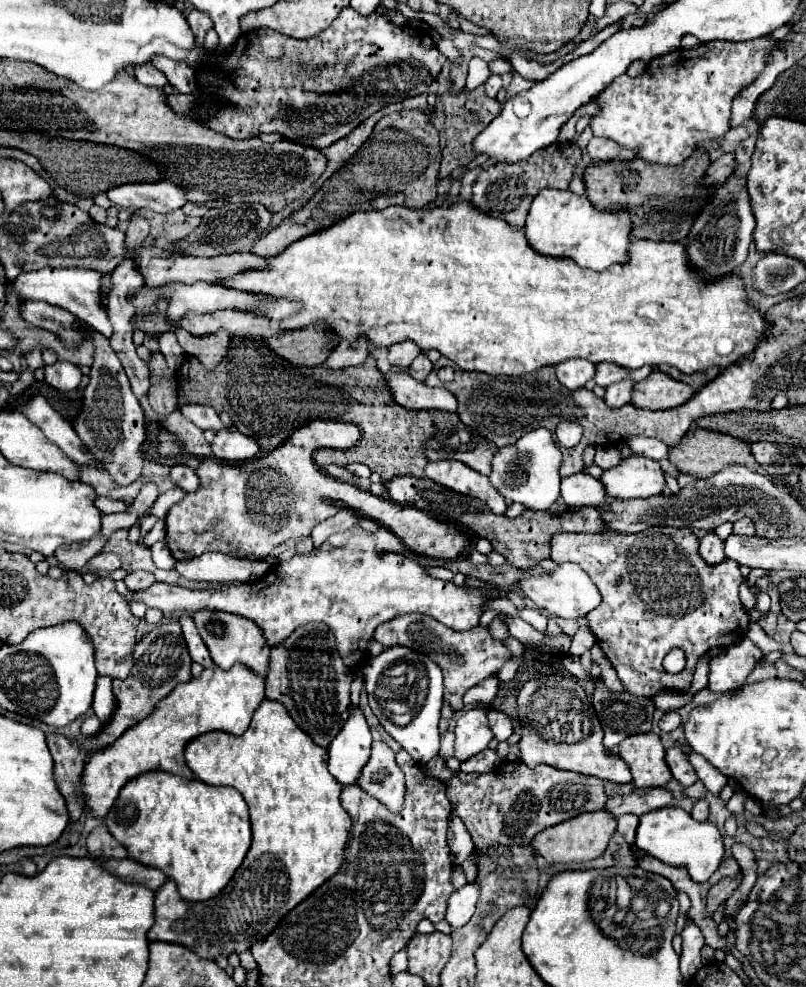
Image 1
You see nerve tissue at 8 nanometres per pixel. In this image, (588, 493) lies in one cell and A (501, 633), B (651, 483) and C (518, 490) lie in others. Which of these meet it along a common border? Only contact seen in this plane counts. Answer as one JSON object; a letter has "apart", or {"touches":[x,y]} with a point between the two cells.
{"A":"apart","B":{"touches":[605,489]},"C":{"touches":[560,487]}}

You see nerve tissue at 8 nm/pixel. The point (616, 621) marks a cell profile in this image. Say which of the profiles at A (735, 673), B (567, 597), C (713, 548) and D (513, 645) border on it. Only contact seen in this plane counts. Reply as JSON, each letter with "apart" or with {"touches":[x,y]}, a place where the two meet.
{"A":{"touches":[735,642]},"B":{"touches":[590,579]},"C":{"touches":[701,555]},"D":"apart"}

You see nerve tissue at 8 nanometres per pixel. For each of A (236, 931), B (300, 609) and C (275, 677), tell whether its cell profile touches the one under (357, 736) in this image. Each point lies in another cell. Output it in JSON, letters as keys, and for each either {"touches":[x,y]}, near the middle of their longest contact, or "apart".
{"A":{"touches":[329,769]},"B":"apart","C":{"touches":[336,734]}}

